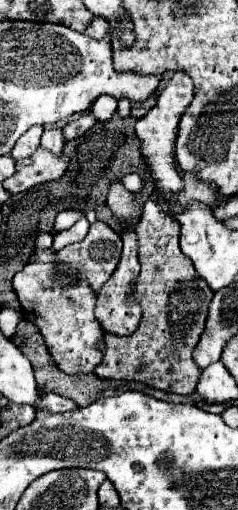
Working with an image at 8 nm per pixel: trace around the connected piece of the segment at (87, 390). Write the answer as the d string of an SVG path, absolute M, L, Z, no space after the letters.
M23 319L17 327L17 333L25 339L23 347L19 347L23 351L23 355L31 361L33 369L35 369L35 379L37 379L37 389L39 393L57 393L57 395L63 395L63 397L69 397L73 399L79 407L87 407L91 403L95 403L97 399L103 399L103 397L113 397L113 395L119 395L123 391L141 391L145 395L151 395L151 397L157 397L157 399L163 399L163 401L171 401L171 403L191 403L191 405L197 405L197 403L203 403L203 397L199 397L197 393L191 393L191 395L173 395L173 393L163 393L163 391L157 391L157 389L151 389L143 383L135 383L135 381L111 381L111 379L99 379L95 373L89 373L89 375L65 375L63 371L57 369L57 365L53 363L47 347L45 347L45 341L43 341L43 335L41 331L35 327L35 323Z

